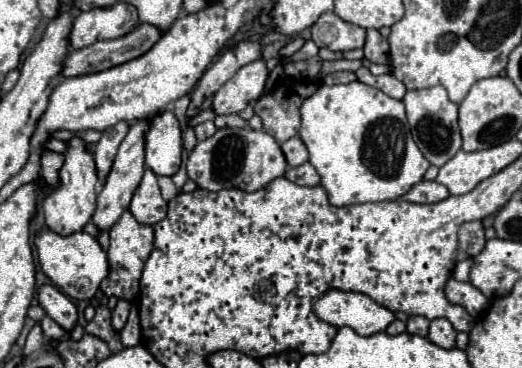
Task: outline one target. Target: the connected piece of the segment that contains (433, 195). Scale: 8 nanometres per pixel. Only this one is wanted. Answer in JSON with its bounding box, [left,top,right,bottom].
[402,181,450,203]

